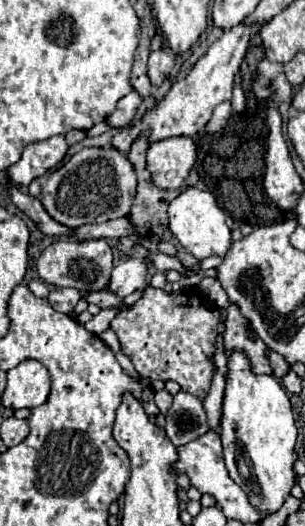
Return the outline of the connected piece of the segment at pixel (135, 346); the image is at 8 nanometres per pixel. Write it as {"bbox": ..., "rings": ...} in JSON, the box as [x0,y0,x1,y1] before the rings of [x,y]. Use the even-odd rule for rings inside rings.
{"bbox":[111,286,221,400],"rings":[[[147,286],[143,296],[111,320],[111,330],[117,334],[121,350],[133,362],[135,370],[145,380],[175,380],[183,392],[205,400],[211,378],[215,374],[215,342],[217,326],[221,324],[221,308],[213,302],[203,302],[203,292],[193,286],[181,292],[167,294],[165,290]]]}

